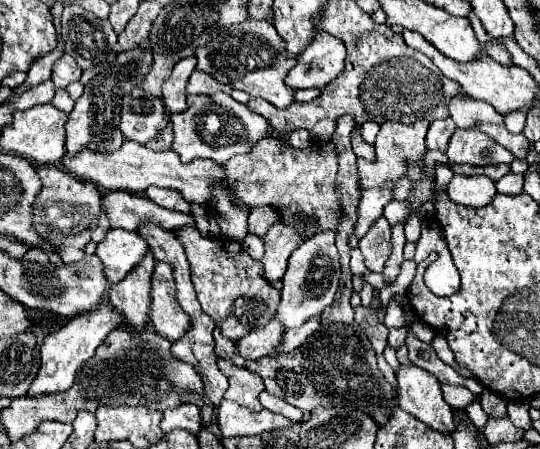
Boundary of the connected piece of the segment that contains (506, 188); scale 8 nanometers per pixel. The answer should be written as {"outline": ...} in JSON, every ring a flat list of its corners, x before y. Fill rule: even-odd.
{"outline":[[509,173,505,175,499,181,495,183,498,193,507,195,517,195,523,191,524,175,515,175,515,173]]}

